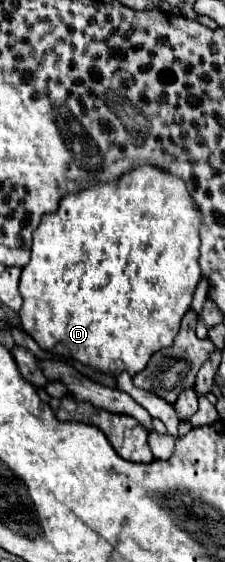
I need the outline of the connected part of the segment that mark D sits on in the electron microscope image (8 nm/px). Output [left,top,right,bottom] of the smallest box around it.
[18,166,202,376]

